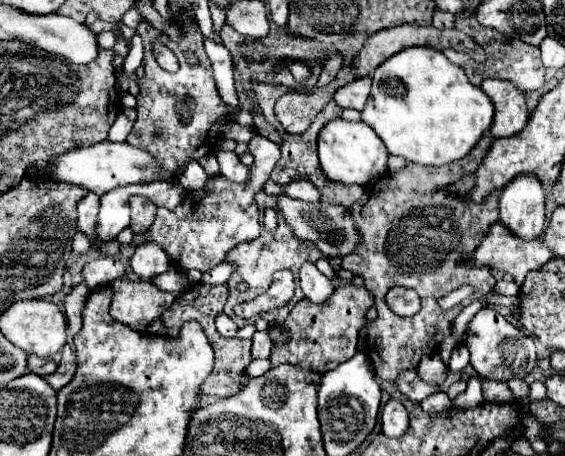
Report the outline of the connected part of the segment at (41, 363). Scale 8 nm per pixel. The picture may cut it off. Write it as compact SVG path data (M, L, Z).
M29 356L27 366L29 366L29 370L31 370L31 372L35 372L37 376L53 374L53 372L55 372L55 368L57 368L55 360L51 360L51 358L35 358L35 356Z

